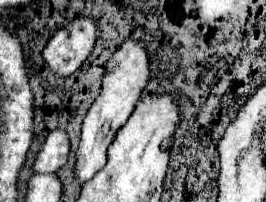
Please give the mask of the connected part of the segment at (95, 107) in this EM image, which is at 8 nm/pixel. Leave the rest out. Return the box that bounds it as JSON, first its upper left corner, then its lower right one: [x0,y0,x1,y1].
[75,37,151,183]

